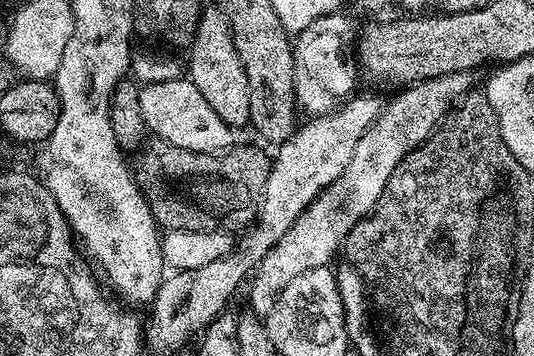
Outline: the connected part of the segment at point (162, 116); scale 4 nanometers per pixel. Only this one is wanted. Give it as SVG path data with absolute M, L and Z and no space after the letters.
M146 83L140 89L140 111L146 119L147 130L157 140L167 141L188 151L197 153L221 153L231 148L232 126L224 123L212 107L208 107L204 95L189 83Z

